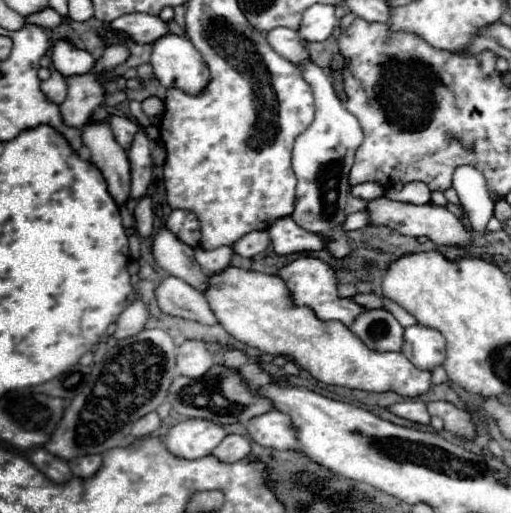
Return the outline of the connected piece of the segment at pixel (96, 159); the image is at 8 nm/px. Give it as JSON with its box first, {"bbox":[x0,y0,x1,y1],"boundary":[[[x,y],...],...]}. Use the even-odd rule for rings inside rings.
{"bbox":[82,124,130,206],"boundary":[[[86,124],[82,130],[82,140],[90,150],[90,160],[104,174],[114,202],[118,206],[126,206],[130,198],[130,164],[126,150],[114,142],[110,126]]]}

